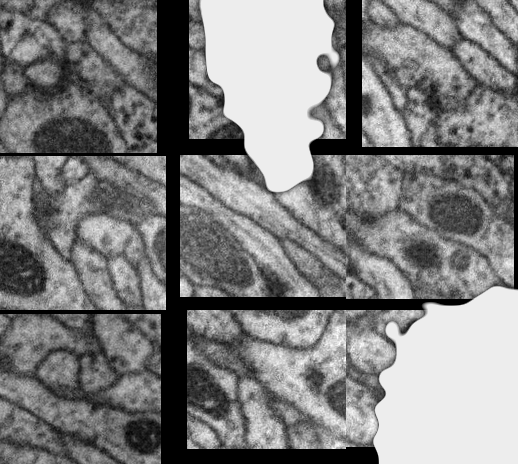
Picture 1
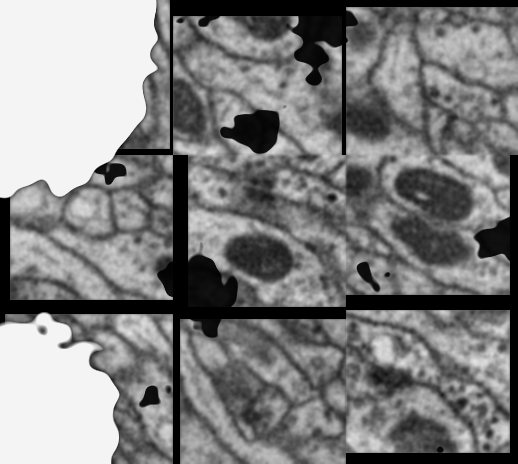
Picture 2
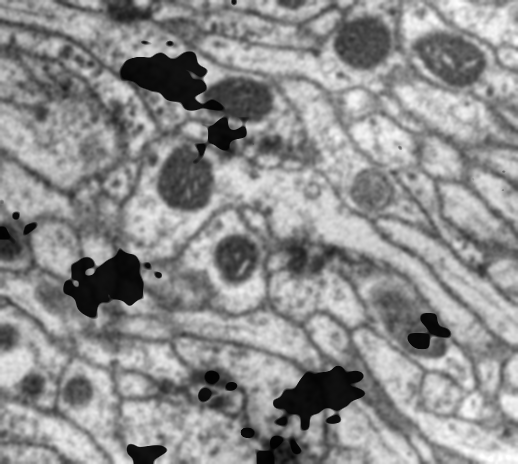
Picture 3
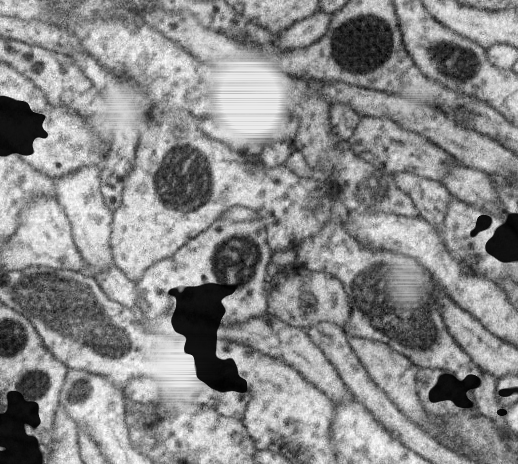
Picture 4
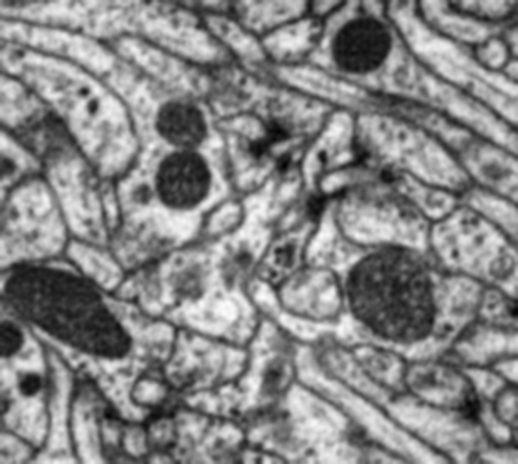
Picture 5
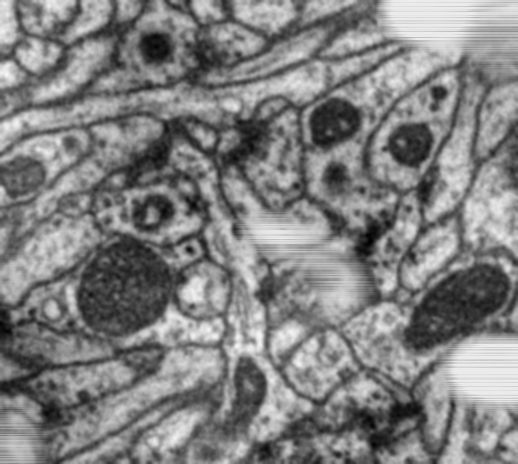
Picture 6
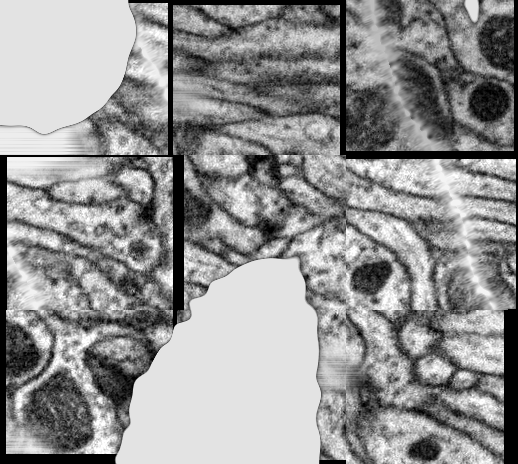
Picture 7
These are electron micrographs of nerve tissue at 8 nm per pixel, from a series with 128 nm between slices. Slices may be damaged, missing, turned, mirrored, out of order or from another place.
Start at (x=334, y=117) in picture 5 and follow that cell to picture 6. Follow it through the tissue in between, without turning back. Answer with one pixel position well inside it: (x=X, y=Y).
(x=255, y=408)

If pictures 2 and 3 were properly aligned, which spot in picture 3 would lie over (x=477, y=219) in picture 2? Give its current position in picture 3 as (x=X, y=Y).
(x=485, y=79)

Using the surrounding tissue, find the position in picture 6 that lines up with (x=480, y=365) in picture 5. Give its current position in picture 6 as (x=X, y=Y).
(x=37, y=365)

